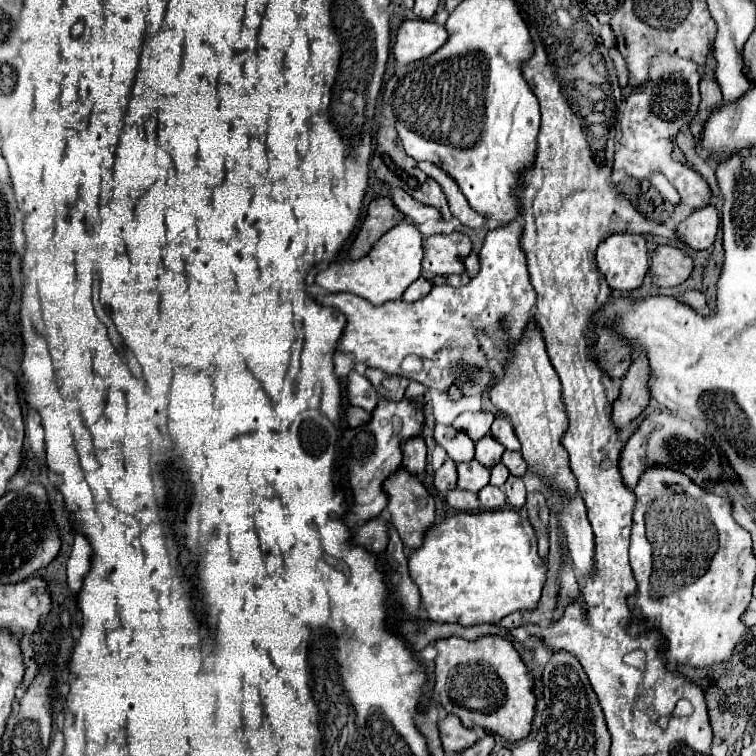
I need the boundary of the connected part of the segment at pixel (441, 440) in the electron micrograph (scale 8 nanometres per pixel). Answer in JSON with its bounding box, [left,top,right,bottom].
[435,425,475,463]

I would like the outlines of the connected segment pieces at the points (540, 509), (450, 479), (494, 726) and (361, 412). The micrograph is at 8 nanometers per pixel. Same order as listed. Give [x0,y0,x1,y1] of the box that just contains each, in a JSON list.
[[525,491,551,561],[435,459,457,493],[435,635,535,753],[345,407,371,427]]

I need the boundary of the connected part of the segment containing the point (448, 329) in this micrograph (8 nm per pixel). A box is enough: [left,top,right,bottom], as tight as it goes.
[313,219,535,397]

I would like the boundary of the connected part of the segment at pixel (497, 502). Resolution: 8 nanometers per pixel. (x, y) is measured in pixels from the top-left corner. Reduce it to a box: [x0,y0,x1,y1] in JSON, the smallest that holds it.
[477,485,507,509]

